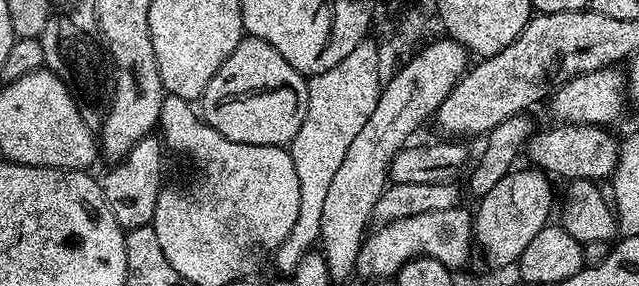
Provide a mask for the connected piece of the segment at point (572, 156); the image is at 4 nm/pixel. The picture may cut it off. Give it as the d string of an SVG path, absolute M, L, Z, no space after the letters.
M561 124L547 128L544 132L536 131L527 139L525 156L530 163L548 177L560 176L565 182L587 179L594 182L614 177L619 161L620 141L610 136L606 127L598 124Z

